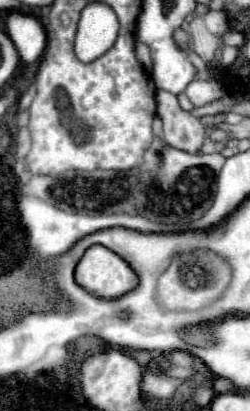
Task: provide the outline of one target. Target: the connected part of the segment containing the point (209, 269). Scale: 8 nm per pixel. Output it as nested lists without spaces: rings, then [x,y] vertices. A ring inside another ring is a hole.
[[[186,253],[182,257],[174,257],[170,269],[158,279],[158,299],[166,309],[196,311],[210,305],[210,301],[222,293],[226,281],[230,281],[230,269],[226,269],[226,261],[214,257],[214,253]]]

